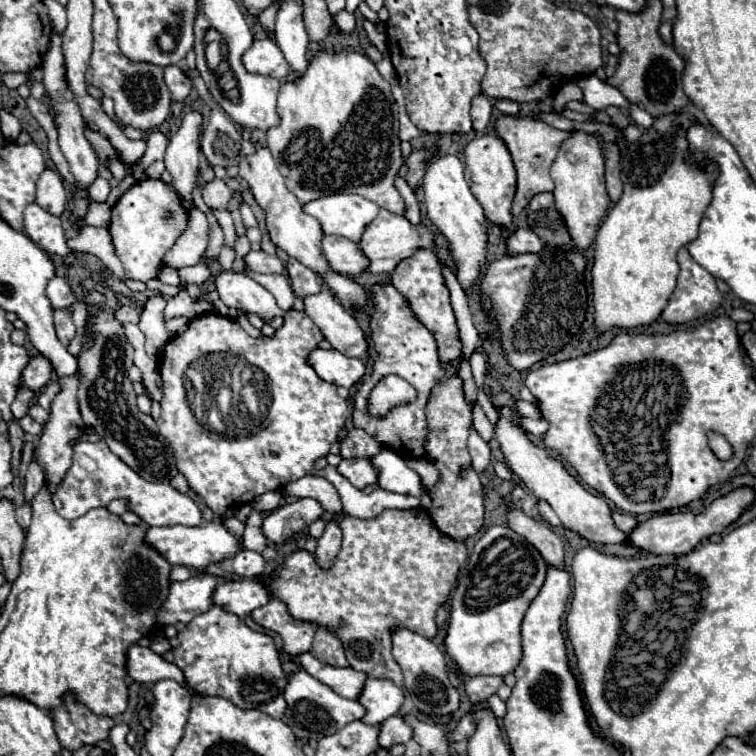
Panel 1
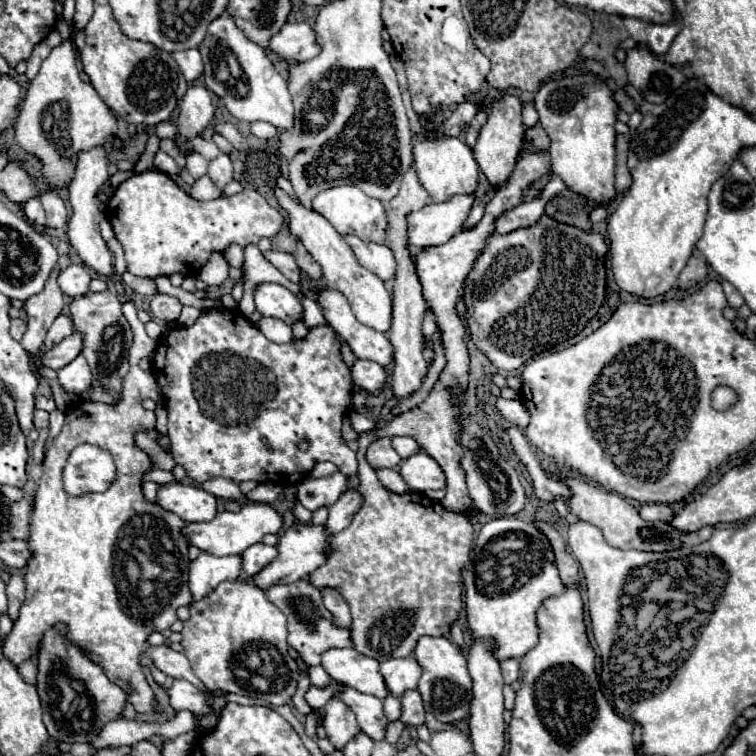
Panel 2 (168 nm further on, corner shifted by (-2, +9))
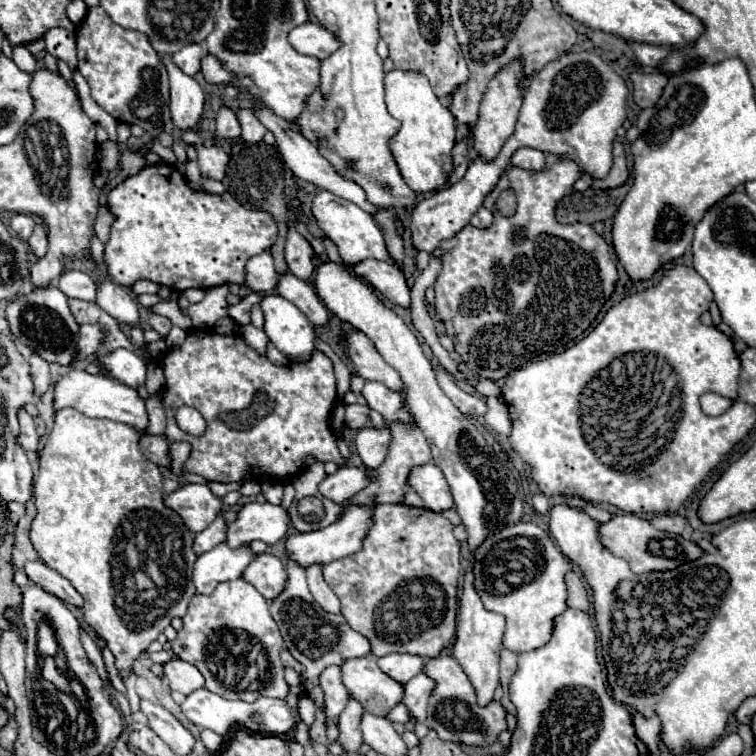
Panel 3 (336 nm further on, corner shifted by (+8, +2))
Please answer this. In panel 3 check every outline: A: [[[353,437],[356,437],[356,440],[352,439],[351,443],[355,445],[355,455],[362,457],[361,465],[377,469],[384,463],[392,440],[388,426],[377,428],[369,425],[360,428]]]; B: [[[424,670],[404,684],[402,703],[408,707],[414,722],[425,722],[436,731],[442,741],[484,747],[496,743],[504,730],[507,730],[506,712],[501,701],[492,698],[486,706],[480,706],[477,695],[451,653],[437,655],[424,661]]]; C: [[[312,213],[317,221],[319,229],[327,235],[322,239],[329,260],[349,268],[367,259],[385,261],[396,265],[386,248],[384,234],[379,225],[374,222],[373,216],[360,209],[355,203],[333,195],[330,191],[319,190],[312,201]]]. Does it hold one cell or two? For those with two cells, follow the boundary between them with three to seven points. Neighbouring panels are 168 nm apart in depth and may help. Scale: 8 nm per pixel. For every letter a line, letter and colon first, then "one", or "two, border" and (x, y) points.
A: one
B: two, border (422, 672), (435, 683), (428, 696), (425, 721)
C: two, border (326, 237), (335, 245), (339, 256), (348, 266)

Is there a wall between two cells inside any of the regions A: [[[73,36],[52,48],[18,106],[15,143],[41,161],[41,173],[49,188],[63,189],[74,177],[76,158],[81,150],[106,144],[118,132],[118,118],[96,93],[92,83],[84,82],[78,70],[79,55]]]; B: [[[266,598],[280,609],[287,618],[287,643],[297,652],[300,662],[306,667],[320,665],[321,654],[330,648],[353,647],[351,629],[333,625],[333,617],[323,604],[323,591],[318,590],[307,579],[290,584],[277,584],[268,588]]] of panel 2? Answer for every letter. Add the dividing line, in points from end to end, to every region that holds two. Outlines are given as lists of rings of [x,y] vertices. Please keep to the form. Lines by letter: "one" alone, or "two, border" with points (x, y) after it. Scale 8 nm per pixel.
A: one
B: one

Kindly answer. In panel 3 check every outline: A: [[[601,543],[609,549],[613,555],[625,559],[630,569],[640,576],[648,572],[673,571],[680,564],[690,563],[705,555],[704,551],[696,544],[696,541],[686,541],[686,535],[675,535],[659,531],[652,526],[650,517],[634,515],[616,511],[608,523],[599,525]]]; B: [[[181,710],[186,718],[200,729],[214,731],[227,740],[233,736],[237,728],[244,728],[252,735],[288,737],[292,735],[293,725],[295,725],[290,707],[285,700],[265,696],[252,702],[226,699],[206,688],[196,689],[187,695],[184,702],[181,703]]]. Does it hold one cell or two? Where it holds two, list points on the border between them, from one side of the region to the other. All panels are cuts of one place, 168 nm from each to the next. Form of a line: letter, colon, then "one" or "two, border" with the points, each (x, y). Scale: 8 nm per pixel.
A: one
B: one

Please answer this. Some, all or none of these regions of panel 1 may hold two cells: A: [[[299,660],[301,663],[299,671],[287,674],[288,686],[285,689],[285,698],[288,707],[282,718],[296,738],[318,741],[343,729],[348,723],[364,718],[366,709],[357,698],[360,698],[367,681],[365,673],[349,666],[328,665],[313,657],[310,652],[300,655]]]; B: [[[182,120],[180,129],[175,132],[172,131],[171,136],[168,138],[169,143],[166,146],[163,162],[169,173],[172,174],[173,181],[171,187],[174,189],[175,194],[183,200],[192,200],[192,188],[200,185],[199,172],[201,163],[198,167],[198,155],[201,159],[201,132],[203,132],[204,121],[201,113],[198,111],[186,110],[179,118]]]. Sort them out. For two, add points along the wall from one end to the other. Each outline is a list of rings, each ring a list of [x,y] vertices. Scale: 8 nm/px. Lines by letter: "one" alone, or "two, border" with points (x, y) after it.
A: two, border (301, 668), (342, 696), (356, 700)
B: one

